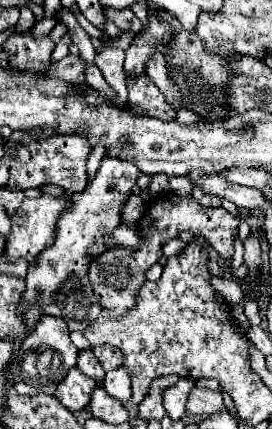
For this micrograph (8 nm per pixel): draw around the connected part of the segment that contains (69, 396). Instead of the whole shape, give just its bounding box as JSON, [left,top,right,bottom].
[54,368,96,412]

